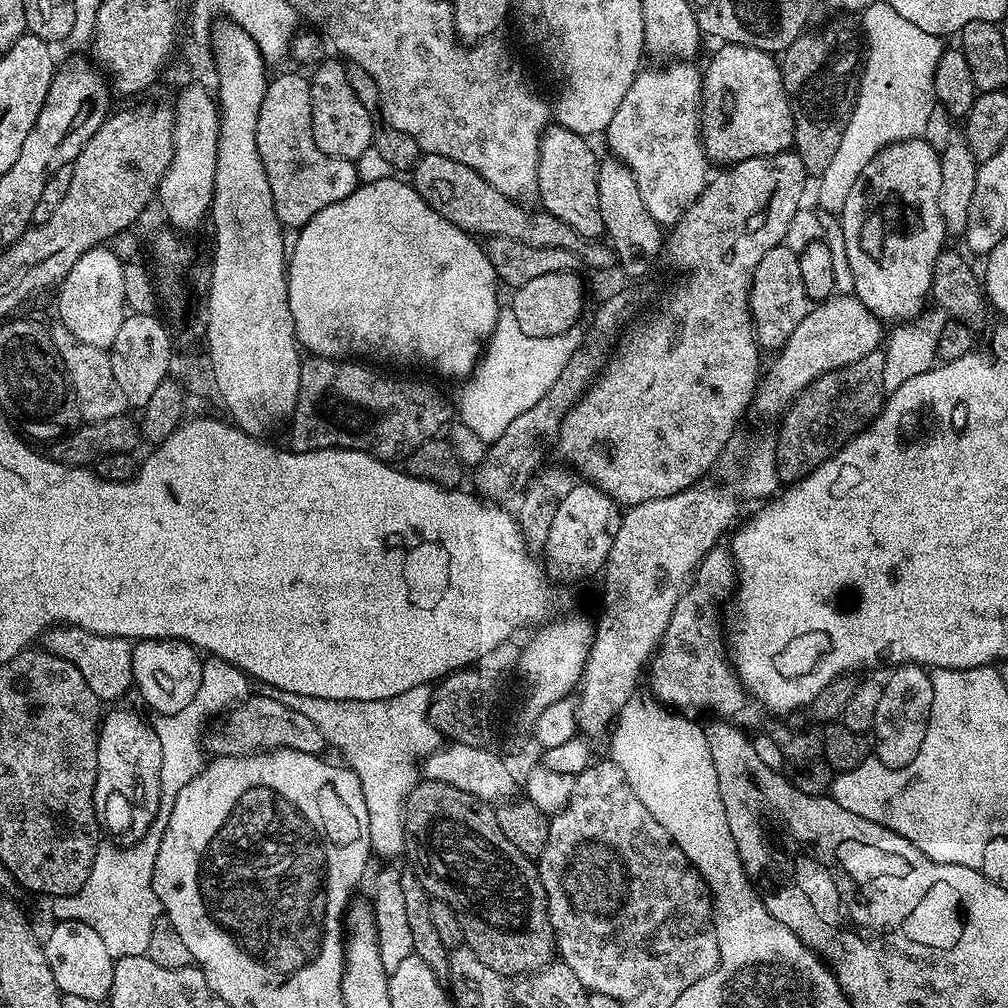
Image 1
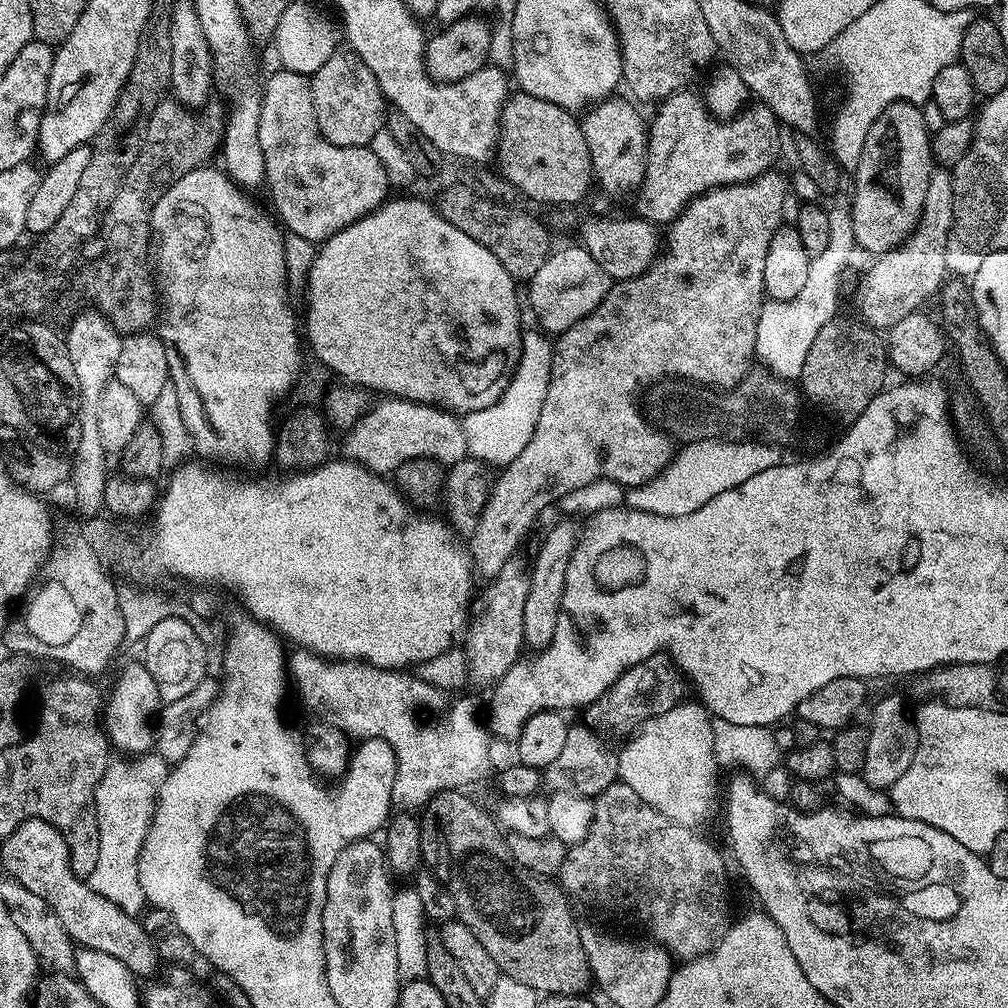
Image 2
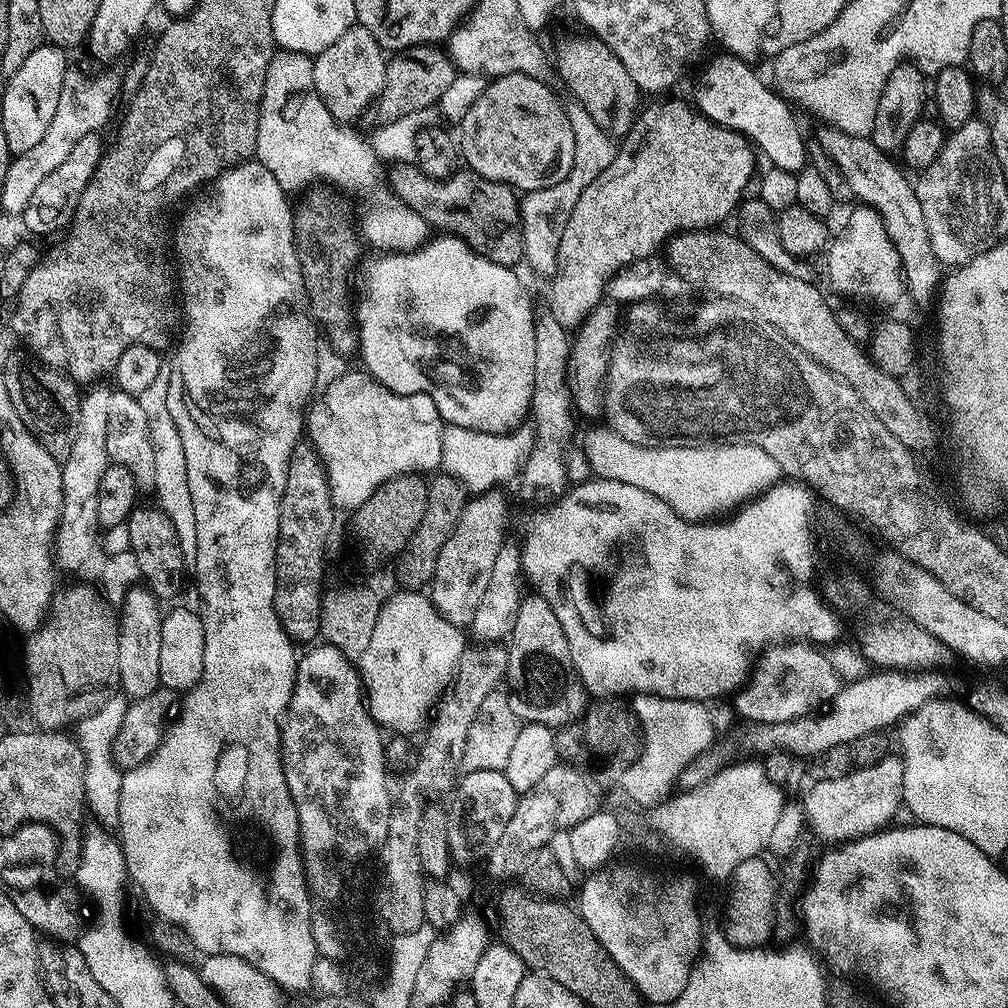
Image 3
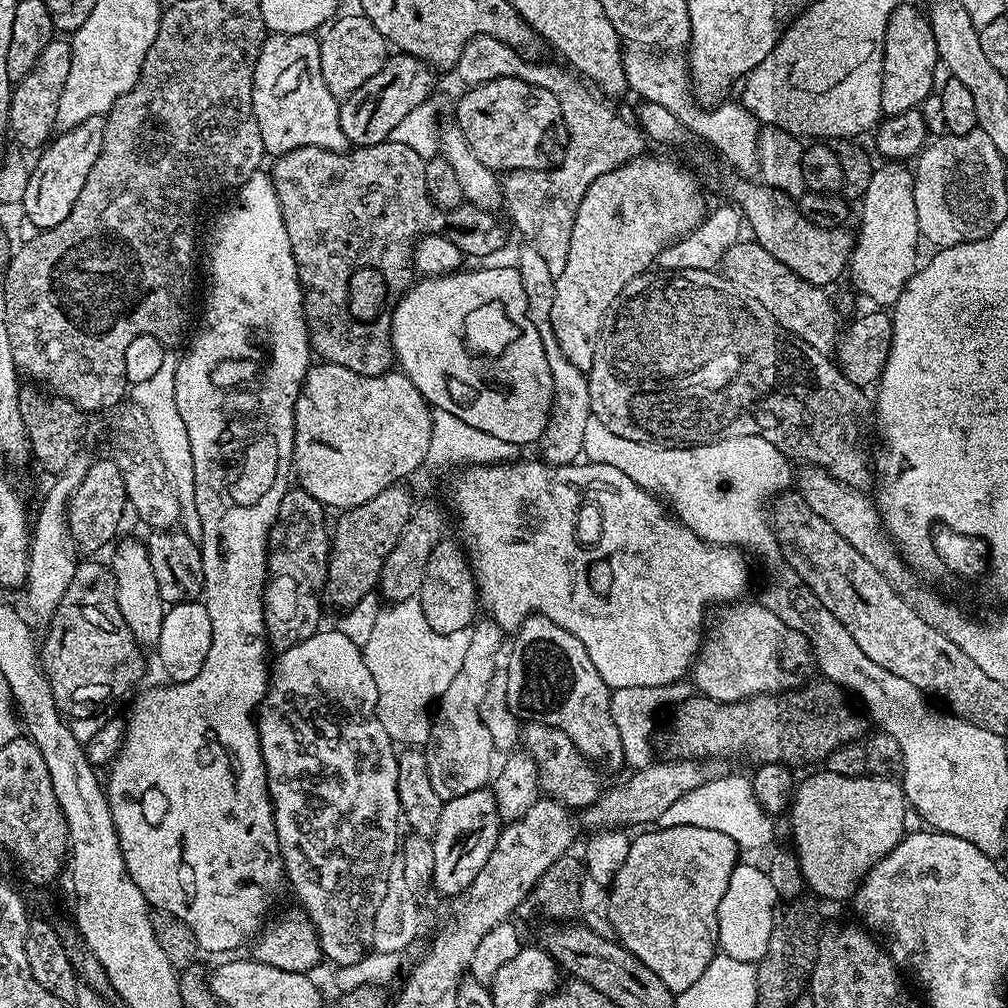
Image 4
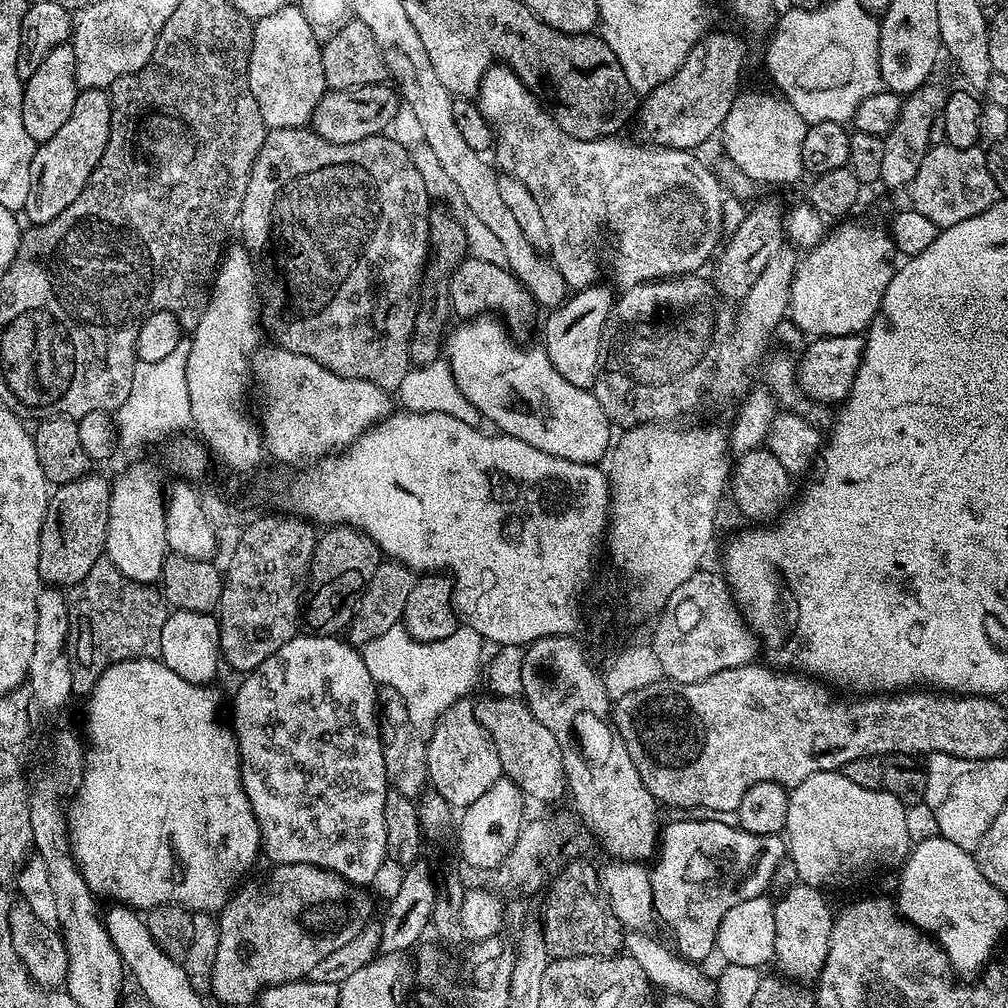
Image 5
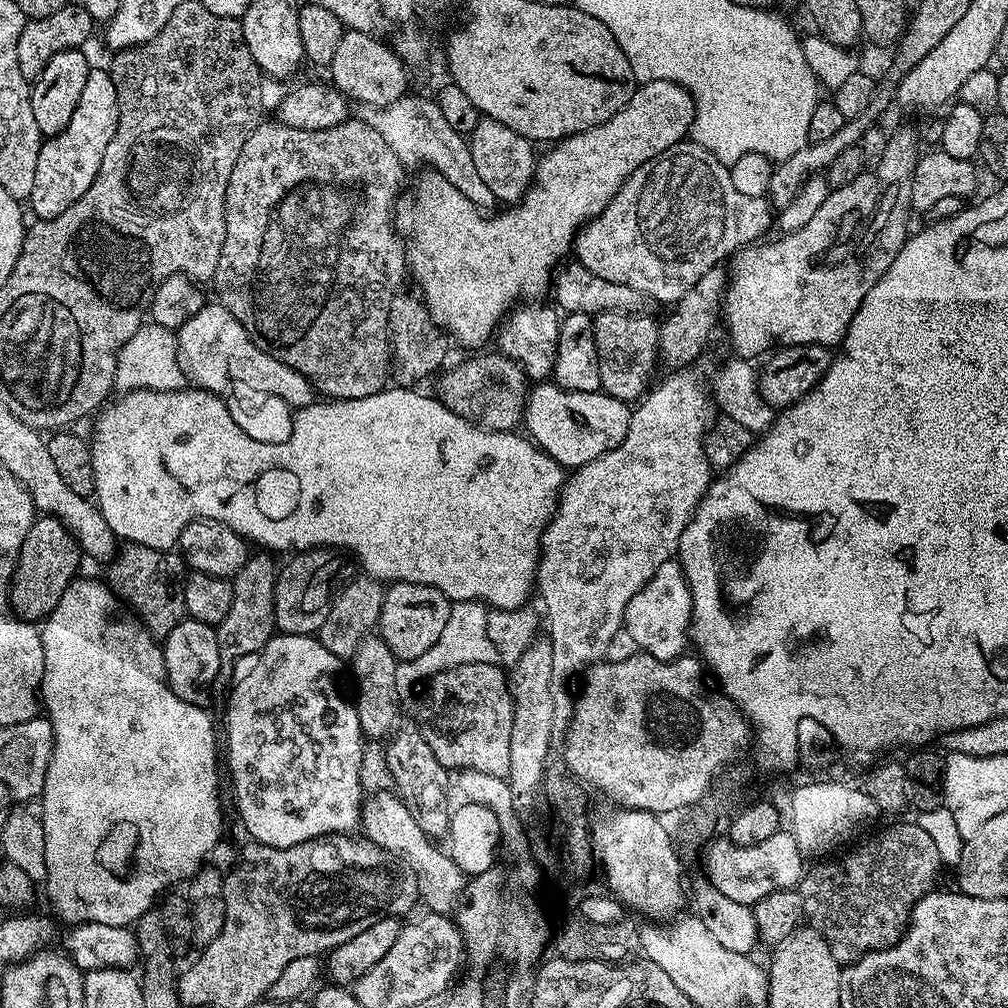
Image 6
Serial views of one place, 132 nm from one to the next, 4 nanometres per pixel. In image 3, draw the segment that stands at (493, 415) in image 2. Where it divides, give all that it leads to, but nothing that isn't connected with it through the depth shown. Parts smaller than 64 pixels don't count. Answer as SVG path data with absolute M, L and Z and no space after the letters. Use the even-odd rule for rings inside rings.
M448 426L444 429L442 468L447 475L463 482L469 493L489 492L491 488L500 488L507 480L512 480L515 476L517 479L523 473L524 464L530 458L530 450L534 445L536 445L536 433L528 426L513 428L510 432L479 432L462 426Z

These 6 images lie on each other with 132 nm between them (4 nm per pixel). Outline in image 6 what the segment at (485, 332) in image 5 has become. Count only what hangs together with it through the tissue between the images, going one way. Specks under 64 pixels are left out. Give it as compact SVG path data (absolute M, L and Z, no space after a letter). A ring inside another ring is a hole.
M540 382L529 391L524 405L523 427L528 427L527 435L531 437L537 448L547 456L552 456L566 470L575 470L584 464L597 460L602 454L614 450L626 438L630 408L625 401L608 395L601 390L598 392L565 392L555 382Z

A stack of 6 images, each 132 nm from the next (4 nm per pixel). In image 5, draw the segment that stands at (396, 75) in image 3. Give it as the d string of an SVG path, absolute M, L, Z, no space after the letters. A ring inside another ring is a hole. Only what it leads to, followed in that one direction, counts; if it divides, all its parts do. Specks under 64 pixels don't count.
M391 83L367 84L357 88L333 88L325 91L310 121L312 131L326 142L362 142L362 138L379 136L393 127L396 111L402 108L397 89Z

